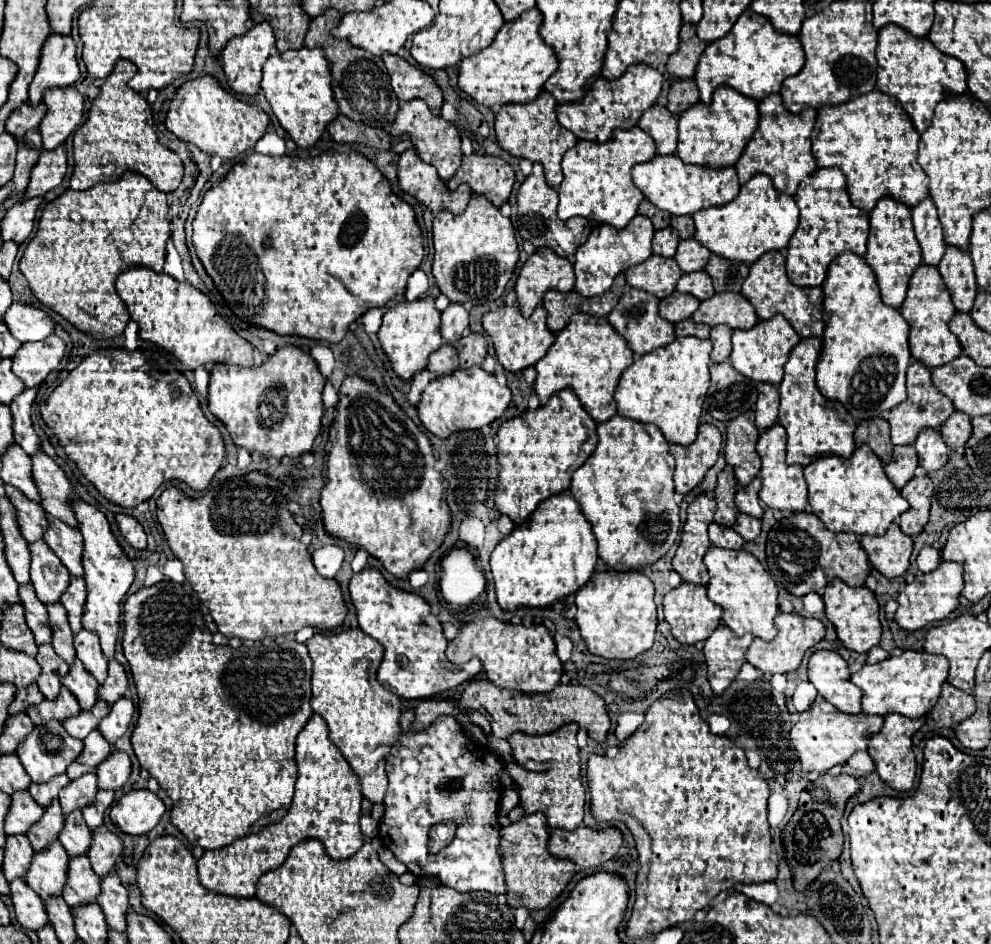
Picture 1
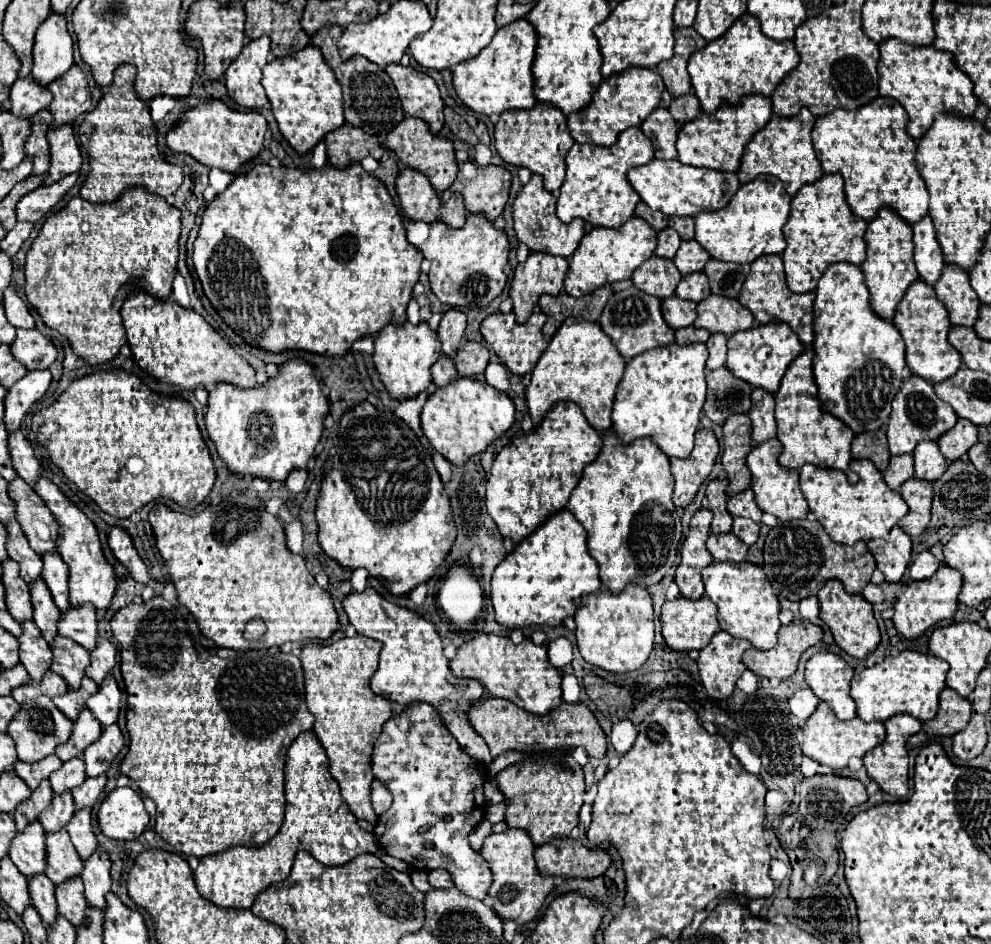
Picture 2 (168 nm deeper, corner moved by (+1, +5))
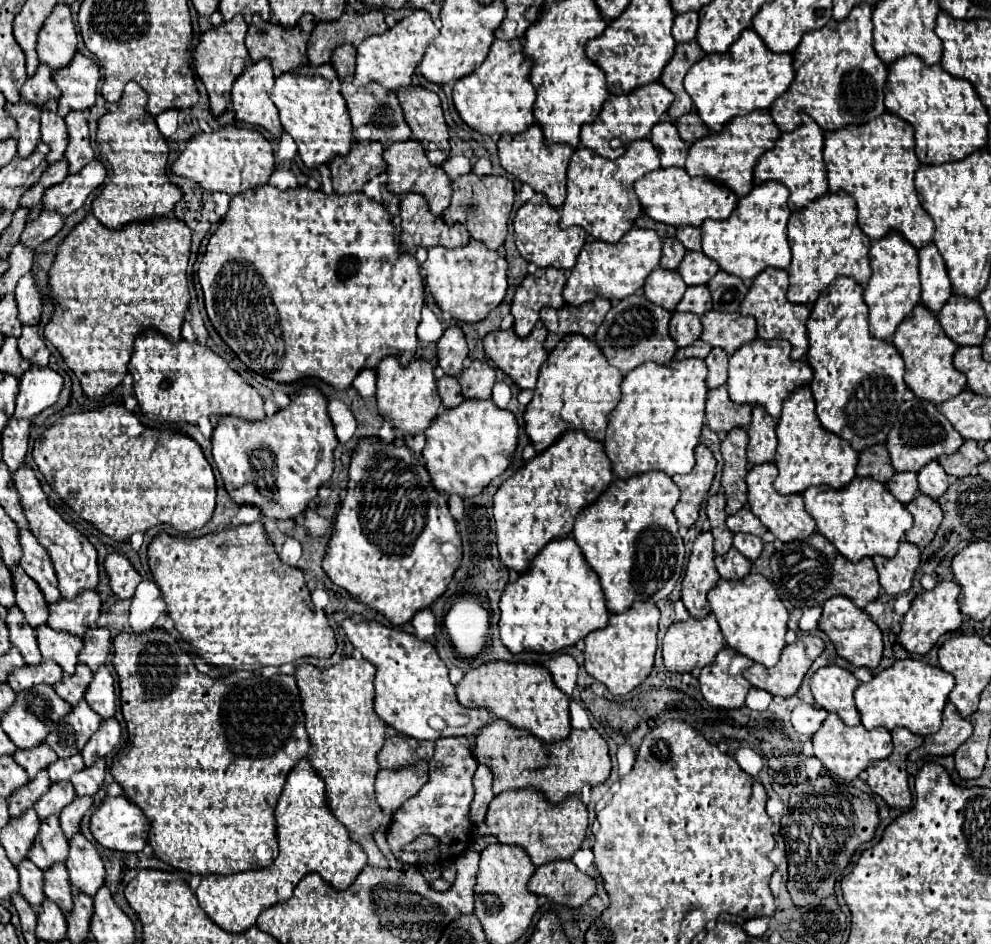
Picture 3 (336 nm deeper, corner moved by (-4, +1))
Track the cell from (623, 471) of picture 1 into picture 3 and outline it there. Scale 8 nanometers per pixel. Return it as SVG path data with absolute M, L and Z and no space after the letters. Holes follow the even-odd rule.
M652 471L626 481L614 479L598 501L578 515L572 537L598 575L610 613L622 613L636 601L658 603L672 593L684 571L684 541L672 513L678 497L674 481Z

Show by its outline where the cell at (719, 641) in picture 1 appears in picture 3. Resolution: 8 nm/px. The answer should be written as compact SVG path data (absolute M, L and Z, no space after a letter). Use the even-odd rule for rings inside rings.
M724 647L714 665L708 665L700 671L700 691L702 697L718 709L740 709L750 691L750 683L738 673L730 675L730 663L738 653L730 647Z

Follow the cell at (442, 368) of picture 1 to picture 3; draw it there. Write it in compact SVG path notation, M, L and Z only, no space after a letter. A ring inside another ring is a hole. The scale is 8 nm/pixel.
M442 377L438 383L438 393L440 393L440 399L442 399L442 405L444 407L456 407L460 405L460 401L464 401L462 393L460 393L460 383L456 377Z

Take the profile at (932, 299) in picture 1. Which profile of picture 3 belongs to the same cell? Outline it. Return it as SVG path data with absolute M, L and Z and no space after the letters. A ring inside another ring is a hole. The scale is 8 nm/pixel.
M924 305L914 307L914 311L898 325L898 329L890 341L892 341L892 345L896 345L896 349L900 351L902 359L906 363L904 381L916 397L930 401L934 405L940 405L966 389L964 373L956 371L952 365L952 357L958 347L952 345L952 341L940 329L936 315L930 313Z

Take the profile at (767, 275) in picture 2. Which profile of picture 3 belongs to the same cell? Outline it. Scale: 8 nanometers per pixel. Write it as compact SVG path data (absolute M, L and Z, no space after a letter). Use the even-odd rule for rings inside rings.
M768 267L764 269L754 281L740 305L742 315L750 315L758 323L758 337L760 339L786 339L792 345L790 357L802 359L808 351L808 339L806 339L806 321L810 317L810 309L806 305L794 305L786 299L786 289L788 289L788 273L782 269Z

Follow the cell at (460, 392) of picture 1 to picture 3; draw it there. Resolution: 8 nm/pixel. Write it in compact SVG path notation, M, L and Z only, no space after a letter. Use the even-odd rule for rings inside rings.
M464 401L462 405L454 407L454 409L444 409L442 415L438 415L432 425L426 431L426 447L422 451L424 457L424 467L428 469L432 487L438 489L440 493L446 495L458 495L458 497L474 497L478 493L482 493L492 479L496 479L498 475L502 475L510 461L512 455L516 451L516 443L518 443L518 423L514 419L514 415L510 411L498 409L494 407L492 401Z

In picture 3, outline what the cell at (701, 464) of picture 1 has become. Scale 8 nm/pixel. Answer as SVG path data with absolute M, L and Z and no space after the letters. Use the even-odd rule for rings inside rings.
M698 445L696 451L696 465L688 475L674 475L672 481L680 487L680 501L674 507L674 515L678 525L692 527L698 519L698 511L704 503L704 495L708 493L714 473L716 473L716 459L706 445Z

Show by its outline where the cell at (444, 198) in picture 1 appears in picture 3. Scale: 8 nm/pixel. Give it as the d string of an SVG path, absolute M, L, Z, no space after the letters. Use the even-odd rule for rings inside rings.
M408 193L402 197L400 203L400 217L402 217L402 233L400 243L404 253L416 253L420 247L464 247L470 241L468 231L464 225L446 225L442 219L436 219L426 199L418 193Z

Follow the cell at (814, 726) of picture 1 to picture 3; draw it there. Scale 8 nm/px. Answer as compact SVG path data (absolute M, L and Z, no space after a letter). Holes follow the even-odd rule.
M830 713L826 717L822 727L814 733L812 743L814 743L814 755L822 761L824 769L834 777L840 777L842 781L856 779L872 761L880 761L892 753L892 737L888 729L878 727L868 731L862 725L848 727L840 721L840 717L836 717L836 713Z

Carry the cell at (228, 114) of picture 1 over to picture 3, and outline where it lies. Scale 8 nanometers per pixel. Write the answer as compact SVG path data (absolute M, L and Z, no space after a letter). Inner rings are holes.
M234 125L222 127L212 133L200 133L188 141L186 151L172 165L172 173L186 177L202 189L214 193L228 193L230 197L266 185L274 171L272 145L256 129L238 129Z

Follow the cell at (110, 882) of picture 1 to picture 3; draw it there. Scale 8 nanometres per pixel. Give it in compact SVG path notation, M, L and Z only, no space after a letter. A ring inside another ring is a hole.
M82 833L70 837L68 845L70 845L70 853L64 865L68 869L72 885L88 895L94 895L104 885L104 875L106 875L104 863L96 847Z

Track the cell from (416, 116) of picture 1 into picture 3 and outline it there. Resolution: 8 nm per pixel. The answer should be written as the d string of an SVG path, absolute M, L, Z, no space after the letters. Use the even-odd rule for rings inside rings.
M414 139L404 141L404 143L392 143L390 147L386 147L384 151L384 161L386 161L386 173L388 173L388 181L386 187L388 191L396 193L396 195L404 195L404 193L420 193L426 203L430 213L434 213L436 217L442 215L442 211L450 205L450 197L452 197L452 181L450 177L444 173L442 167L432 165L426 159L426 153L422 149L422 145Z

